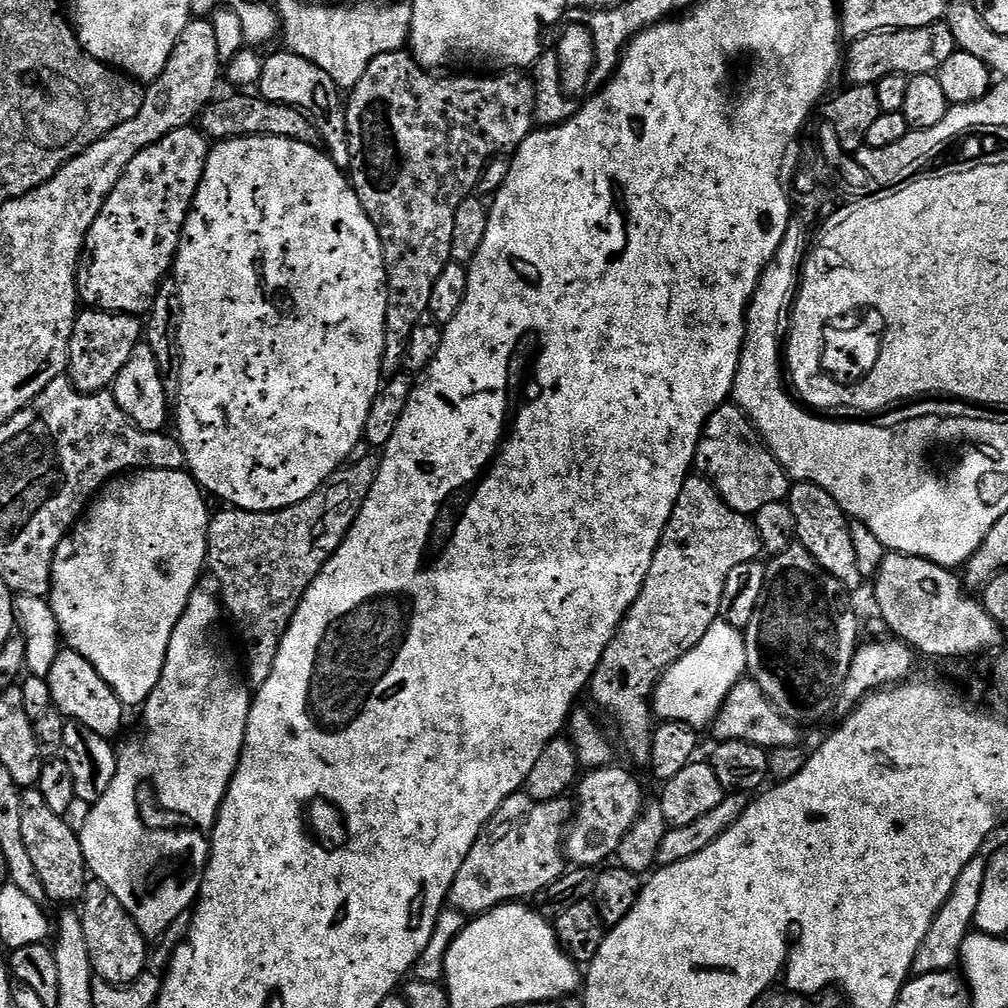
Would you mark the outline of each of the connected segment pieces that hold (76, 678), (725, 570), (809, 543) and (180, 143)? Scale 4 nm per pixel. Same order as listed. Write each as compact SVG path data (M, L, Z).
M70 647L60 650L50 668L47 681L56 711L61 712L68 720L76 720L89 730L94 730L94 734L116 738L124 724L126 705L120 701L118 694L114 694L102 674L98 674L98 670L94 670L94 666L90 666L90 662L82 658L82 654Z
M689 474L678 494L678 502L674 502L674 510L650 562L646 582L625 614L624 621L618 626L614 638L606 646L590 685L590 693L596 699L597 706L608 712L609 718L620 727L620 740L624 743L625 750L638 763L647 765L652 759L654 713L651 698L656 690L656 683L670 665L678 662L678 658L694 650L694 646L702 642L706 630L710 630L712 623L720 619L722 590L726 590L726 578L730 578L730 574L735 568L742 566L742 562L757 559L761 552L755 523L726 506L716 487L706 477Z
M803 482L793 483L789 487L786 502L794 514L796 540L811 554L814 562L818 562L818 566L822 566L826 574L834 574L834 578L838 578L838 582L842 582L849 590L855 590L860 583L865 583L862 570L858 570L858 557L852 541L852 524L842 506L838 506L838 502L834 502L834 498L830 498L830 494L822 490L822 486Z
M189 126L166 134L166 138L142 150L138 158L134 158L134 162L126 166L122 178L118 178L118 186L114 186L110 198L106 198L98 218L94 218L94 226L90 226L84 240L76 288L80 292L81 301L87 307L101 308L107 312L125 312L138 317L151 312L156 291L173 267L188 211L192 208L204 177L209 151L208 137L199 127Z

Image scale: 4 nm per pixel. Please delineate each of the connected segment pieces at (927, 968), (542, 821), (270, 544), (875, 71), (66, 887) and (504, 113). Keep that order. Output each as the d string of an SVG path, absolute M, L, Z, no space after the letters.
M977 858L970 861L962 870L950 898L946 898L946 902L938 910L922 946L914 958L912 971L915 975L925 976L931 972L946 972L959 965L962 942L974 928L975 910L978 907L978 898L981 897L982 882L986 877L987 864L987 859Z
M523 790L506 798L474 842L466 862L462 862L462 870L458 870L448 892L451 907L465 914L488 912L500 904L535 898L538 893L561 880L566 871L566 829L571 825L573 815L574 804L568 798L538 802Z
M373 454L362 462L351 462L338 469L310 498L277 512L244 512L240 508L224 510L211 517L208 526L207 567L216 575L218 595L225 613L232 615L240 636L244 639L244 652L248 655L246 676L249 681L260 685L270 678L274 660L282 638L298 610L300 600L306 594L310 582L326 566L326 562L342 546L346 534L354 526L374 482L378 478L381 457Z
M937 22L921 28L893 28L890 32L871 32L860 36L847 45L842 60L843 75L848 75L847 83L875 84L886 74L902 74L909 78L922 74L934 74L958 49L954 34L946 22Z
M39 787L25 788L20 793L22 798L22 842L26 842L26 850L30 854L30 862L34 862L34 870L38 870L38 878L42 878L42 886L46 890L49 901L64 904L60 906L72 906L81 899L84 894L84 887L88 884L90 873L87 860L83 857L82 842L79 831L71 828L65 817L54 814L46 798L42 798Z
M401 50L399 52L387 52L378 54L370 66L362 74L362 78L350 90L346 100L346 111L348 114L348 145L350 146L350 158L352 167L350 179L352 188L358 194L370 222L378 230L378 238L382 242L384 251L384 269L388 275L388 313L386 314L386 342L384 343L384 376L391 378L405 367L408 355L408 339L418 326L421 319L429 315L430 294L434 294L434 282L438 282L438 274L446 270L446 266L452 260L450 242L454 239L454 214L458 214L458 206L468 196L477 191L476 183L484 172L488 160L500 156L503 152L515 153L521 142L534 130L536 120L536 86L531 79L528 80L523 71L508 70L503 74L492 74L496 76L444 76L448 74L433 74L429 69L416 61L411 51Z

